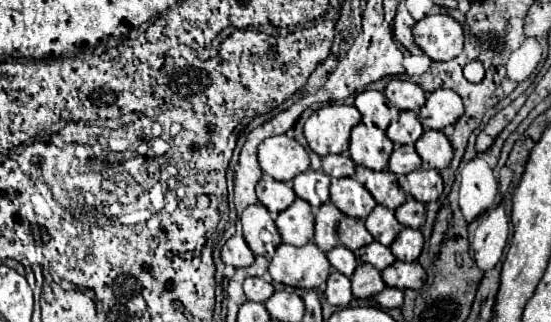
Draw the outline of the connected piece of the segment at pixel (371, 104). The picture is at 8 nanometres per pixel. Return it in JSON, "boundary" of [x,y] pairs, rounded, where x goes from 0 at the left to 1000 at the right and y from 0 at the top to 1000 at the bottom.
{"boundary":[[[655,283],[644,301],[644,332],[652,339],[662,388],[681,388],[702,401],[710,379],[721,376],[726,345],[702,323],[702,301],[691,283]]]}

